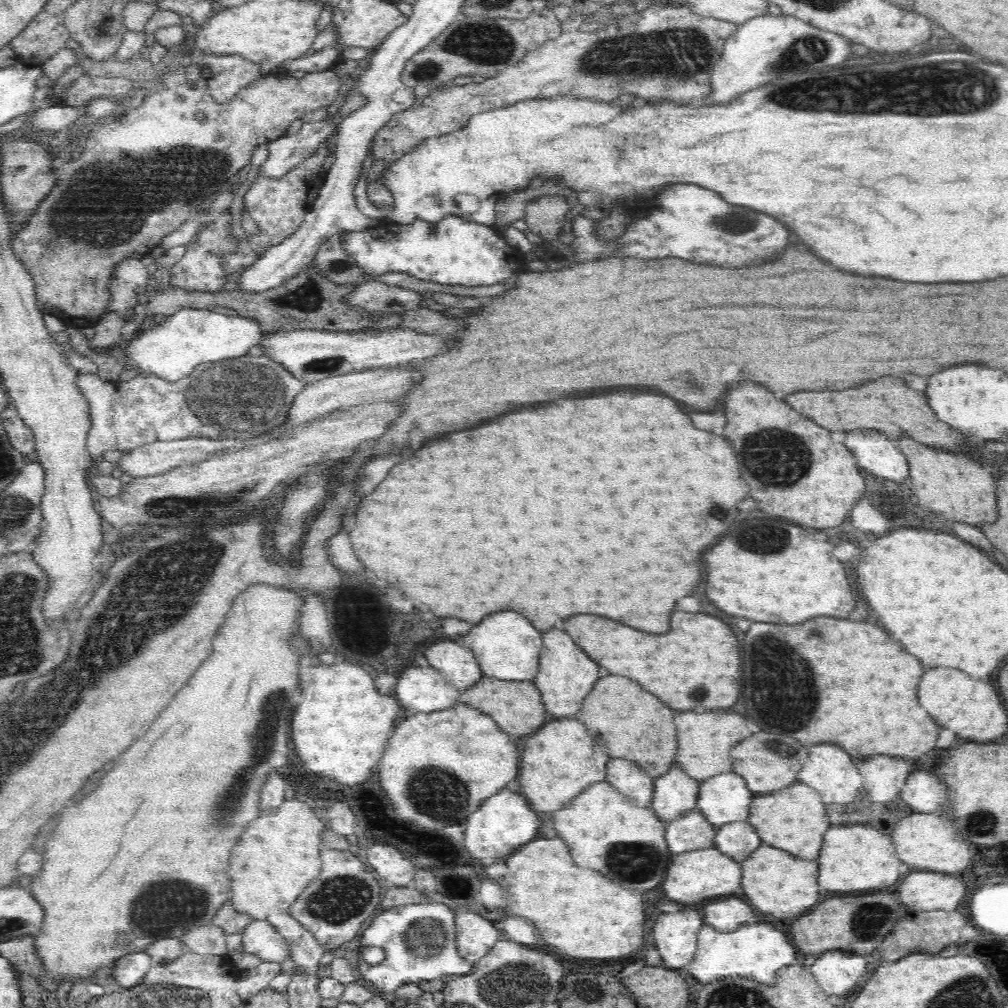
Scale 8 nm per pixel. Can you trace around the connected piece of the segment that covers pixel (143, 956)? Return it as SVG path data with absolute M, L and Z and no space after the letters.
M145 951L122 956L110 968L112 978L124 988L140 985L153 964L151 957Z

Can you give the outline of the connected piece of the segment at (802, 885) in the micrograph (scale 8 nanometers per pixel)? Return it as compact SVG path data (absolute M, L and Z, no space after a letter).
M762 843L746 860L741 862L742 881L746 898L753 908L768 912L776 918L790 918L804 914L820 900L818 892L818 860L802 860L785 850Z

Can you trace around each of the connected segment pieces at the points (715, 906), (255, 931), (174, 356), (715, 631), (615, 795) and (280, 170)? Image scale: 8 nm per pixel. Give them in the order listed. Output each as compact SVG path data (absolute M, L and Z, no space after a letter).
M740 898L716 900L716 902L708 904L702 914L706 916L704 922L720 932L733 931L740 924L752 924L758 920L754 910Z
M253 920L242 934L243 944L240 949L258 956L262 961L282 964L291 957L288 942L266 920Z
M183 308L152 329L145 328L139 336L124 343L125 368L136 368L141 376L157 376L176 382L192 374L200 364L246 355L255 344L261 344L260 324L251 316L229 316L209 308Z
M676 612L672 614L672 628L666 634L646 634L616 620L580 614L566 620L566 632L610 674L636 680L672 710L704 712L738 702L742 690L740 646L734 632L710 614Z
M608 781L591 784L568 806L552 816L558 836L568 844L570 854L580 868L592 868L620 884L646 892L664 882L670 854L665 840L666 823L650 808L640 808Z
M336 120L304 123L295 135L285 134L269 141L269 157L258 167L258 175L279 178L292 172L321 142L337 132L338 127Z

